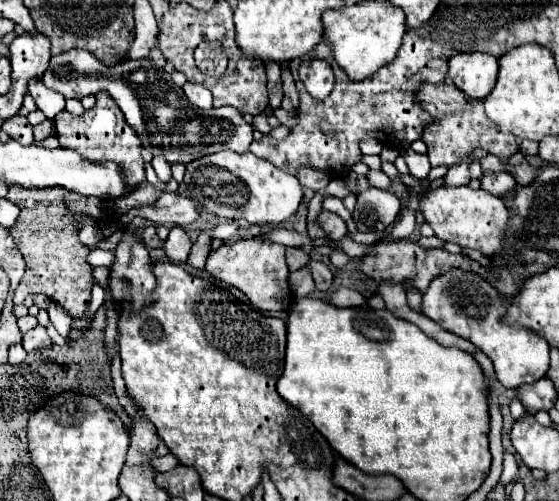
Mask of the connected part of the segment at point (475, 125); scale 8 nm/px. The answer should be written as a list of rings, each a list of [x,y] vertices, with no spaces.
[[[468,101],[464,113],[446,113],[444,117],[434,119],[434,123],[426,125],[422,133],[422,141],[428,147],[428,157],[432,167],[452,167],[460,159],[474,157],[476,149],[484,149],[492,155],[496,155],[500,161],[508,161],[514,153],[518,153],[518,141],[514,135],[500,133],[484,113],[484,103],[482,101]]]

